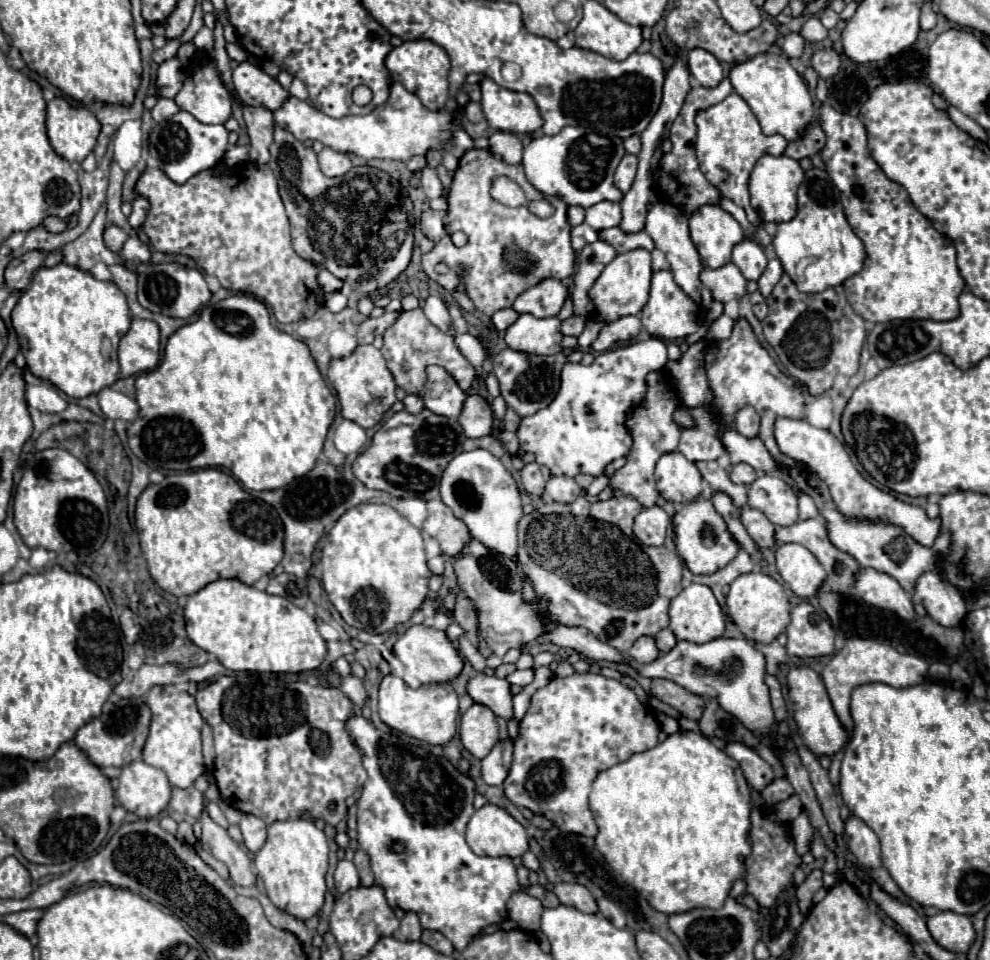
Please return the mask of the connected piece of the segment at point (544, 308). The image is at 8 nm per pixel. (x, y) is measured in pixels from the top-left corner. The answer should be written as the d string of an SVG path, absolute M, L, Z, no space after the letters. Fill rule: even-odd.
M546 278L542 282L538 282L536 286L528 288L526 292L522 292L516 302L514 302L514 310L518 314L532 314L538 318L544 316L556 316L564 302L568 298L568 288L554 278Z

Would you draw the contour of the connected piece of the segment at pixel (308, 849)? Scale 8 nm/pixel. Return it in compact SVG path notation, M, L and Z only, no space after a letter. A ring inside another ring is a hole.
M304 818L272 822L268 826L268 840L256 852L254 864L266 886L266 894L276 908L296 916L298 920L308 920L318 914L326 894L328 838L324 830L314 826L314 822Z

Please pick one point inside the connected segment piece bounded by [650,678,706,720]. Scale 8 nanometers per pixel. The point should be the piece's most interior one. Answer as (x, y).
(690, 705)

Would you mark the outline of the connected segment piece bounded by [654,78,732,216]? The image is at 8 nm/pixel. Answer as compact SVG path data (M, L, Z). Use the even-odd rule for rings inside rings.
M724 78L716 88L702 88L702 86L694 86L688 96L686 102L682 106L679 116L672 123L669 130L669 140L672 143L672 150L668 154L662 154L656 172L654 172L654 182L657 187L664 191L666 196L673 200L672 205L682 210L684 216L692 216L698 208L706 206L706 204L720 204L722 194L716 186L712 186L704 174L698 168L698 160L696 160L696 114L722 102L728 94L732 92L732 84L728 78Z

